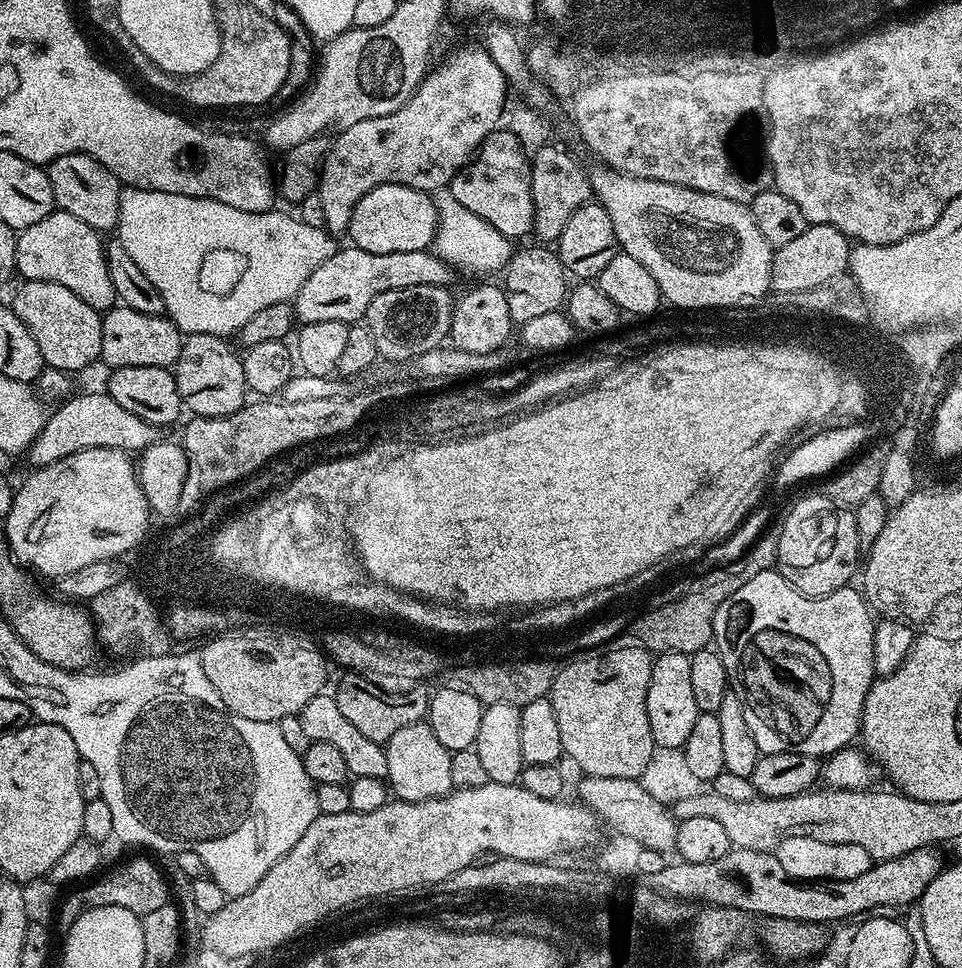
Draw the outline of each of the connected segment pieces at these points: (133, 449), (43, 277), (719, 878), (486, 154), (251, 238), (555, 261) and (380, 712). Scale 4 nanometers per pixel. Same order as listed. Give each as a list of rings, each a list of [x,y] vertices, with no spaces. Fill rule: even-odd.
[[[81,391],[77,395],[69,395],[55,405],[56,410],[51,411],[41,432],[26,451],[26,458],[32,463],[33,469],[44,468],[78,450],[117,448],[129,454],[139,454],[151,444],[157,443],[157,425],[138,418],[136,414],[130,414],[130,410],[122,410],[122,406],[118,406],[118,402],[114,402],[114,398],[110,398],[107,392],[90,394]]]
[[[54,210],[42,222],[34,222],[34,226],[19,229],[16,238],[16,272],[24,280],[41,280],[42,282],[58,282],[58,286],[66,286],[66,290],[74,290],[86,306],[94,306],[101,314],[117,303],[118,297],[112,281],[112,270],[109,257],[104,257],[104,244],[101,233],[96,232],[82,218],[74,218],[74,214]]]
[[[935,847],[919,848],[905,856],[893,860],[882,860],[873,863],[864,874],[849,880],[833,880],[827,882],[797,882],[787,876],[782,870],[781,863],[772,852],[759,852],[745,848],[733,848],[722,854],[722,858],[714,858],[714,862],[698,862],[685,864],[683,862],[668,862],[665,869],[654,878],[654,888],[657,893],[674,900],[699,902],[704,906],[736,907],[749,914],[757,912],[760,918],[794,919],[802,923],[828,926],[831,920],[848,920],[851,916],[863,917],[873,910],[892,910],[903,904],[915,905],[920,895],[926,890],[936,875],[945,867],[946,861],[939,856]]]
[[[497,130],[485,138],[476,149],[471,160],[456,171],[450,190],[460,205],[466,206],[470,214],[478,214],[498,234],[509,238],[529,235],[532,232],[534,202],[530,194],[529,153],[524,153],[525,145],[509,130]]]
[[[128,188],[121,195],[119,232],[119,247],[134,262],[134,266],[138,266],[138,270],[142,270],[142,274],[146,274],[146,278],[150,278],[154,290],[158,290],[158,294],[162,294],[166,316],[180,329],[181,333],[214,334],[225,338],[231,337],[231,332],[232,335],[239,333],[240,328],[246,326],[246,322],[250,322],[250,318],[254,318],[254,314],[258,314],[258,310],[266,310],[266,306],[291,301],[302,286],[302,282],[306,282],[306,278],[310,278],[310,274],[314,274],[314,270],[318,270],[318,266],[322,266],[322,262],[326,262],[326,258],[330,258],[338,251],[338,244],[332,241],[335,239],[324,228],[306,226],[306,222],[302,222],[295,215],[287,216],[286,213],[279,212],[279,210],[271,212],[234,210],[234,206],[226,206],[226,202],[146,190],[145,188]]]
[[[536,246],[540,248],[524,248],[513,251],[512,257],[508,259],[508,265],[502,269],[502,287],[506,294],[506,302],[510,306],[510,318],[513,325],[522,326],[530,318],[538,318],[541,314],[561,311],[565,307],[566,297],[570,291],[569,273],[565,272],[560,257],[548,246]]]
[[[345,671],[344,677],[336,684],[334,695],[338,702],[338,710],[355,726],[366,738],[370,738],[375,744],[385,745],[402,726],[421,723],[428,714],[429,689],[424,686],[412,686],[409,692],[399,696],[396,692],[387,692],[379,688],[379,683],[373,682],[367,676],[359,676],[357,672]]]

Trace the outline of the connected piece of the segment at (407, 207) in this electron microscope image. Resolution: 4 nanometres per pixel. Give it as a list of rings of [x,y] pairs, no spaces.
[[[383,184],[370,190],[354,206],[347,239],[370,254],[392,254],[394,250],[425,250],[436,239],[435,199],[429,193],[405,184]]]

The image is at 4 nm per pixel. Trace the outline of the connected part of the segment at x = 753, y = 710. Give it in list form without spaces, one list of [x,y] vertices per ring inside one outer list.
[[[771,570],[755,575],[750,582],[739,587],[734,594],[730,594],[721,605],[718,606],[712,618],[712,638],[715,651],[722,658],[722,666],[728,675],[728,687],[731,695],[742,702],[742,710],[746,714],[746,726],[750,726],[750,734],[754,734],[754,742],[758,742],[761,753],[765,752],[797,752],[817,758],[833,756],[839,748],[849,747],[857,739],[860,731],[860,715],[866,702],[866,694],[872,688],[872,682],[876,676],[874,666],[874,630],[876,624],[873,609],[867,599],[855,587],[845,586],[834,590],[825,596],[811,597],[803,594],[789,584],[786,577],[780,575],[779,571]]]

